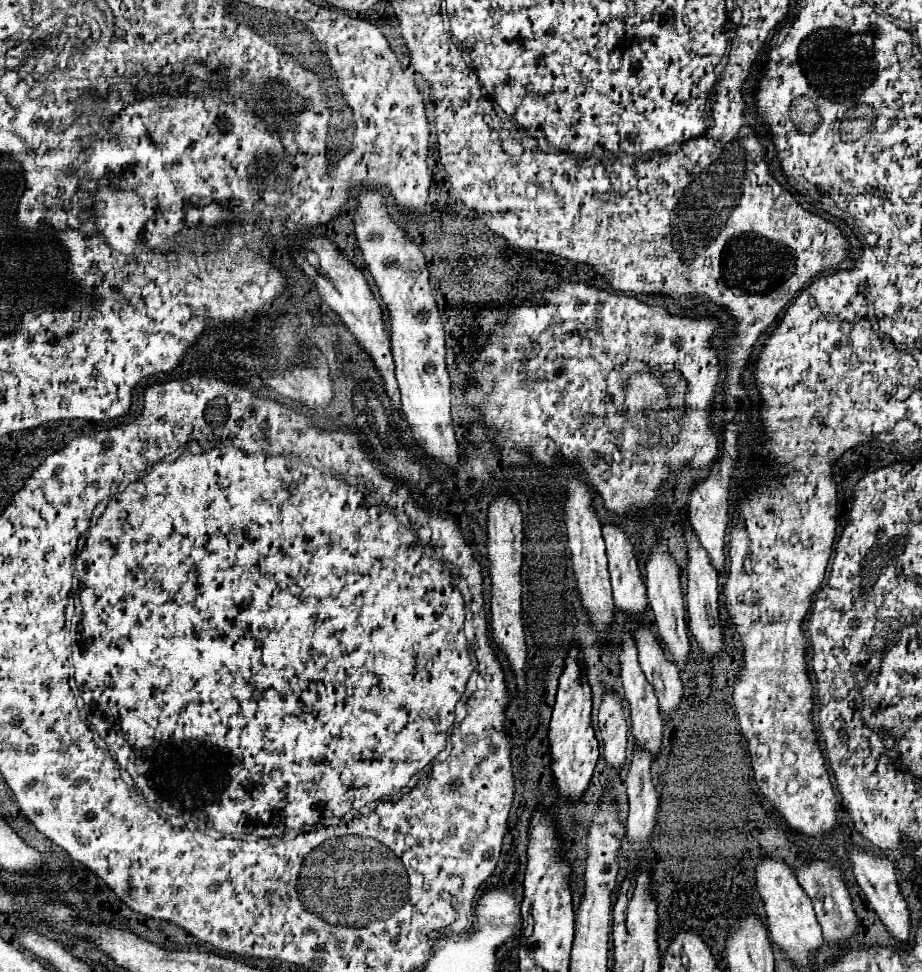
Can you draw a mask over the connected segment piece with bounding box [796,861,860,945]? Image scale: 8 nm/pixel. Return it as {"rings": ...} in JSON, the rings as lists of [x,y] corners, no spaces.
{"rings":[[[810,861],[810,863],[800,865],[796,869],[796,877],[798,877],[798,883],[804,887],[804,891],[808,893],[808,897],[814,903],[814,911],[816,911],[818,923],[822,927],[824,941],[830,943],[830,945],[850,941],[858,933],[860,923],[858,923],[856,913],[854,913],[848,889],[846,889],[846,885],[842,881],[842,871],[832,869],[826,861]]]}

